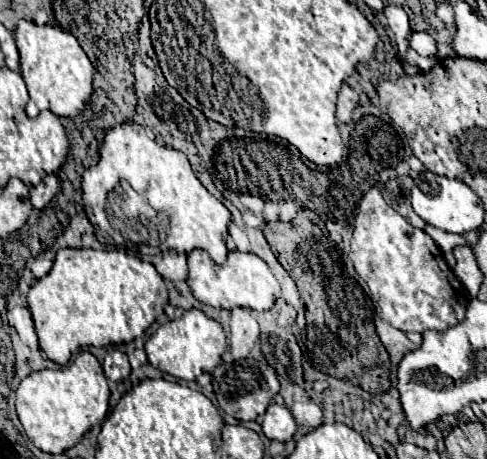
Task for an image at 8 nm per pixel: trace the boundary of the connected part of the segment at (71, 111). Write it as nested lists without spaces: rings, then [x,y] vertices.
[[[20,21],[16,25],[16,45],[20,51],[20,75],[26,81],[30,101],[26,105],[28,117],[36,117],[48,109],[60,117],[76,117],[84,111],[92,93],[94,65],[72,33],[50,25],[36,25]]]

